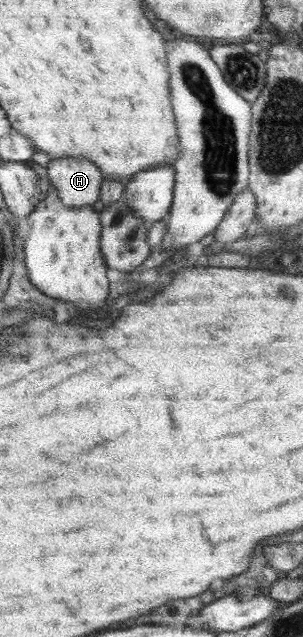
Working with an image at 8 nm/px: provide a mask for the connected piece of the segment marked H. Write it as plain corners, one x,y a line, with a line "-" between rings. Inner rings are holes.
61,157
47,167
49,181
63,202
78,209
101,199
105,178
98,165
84,157

